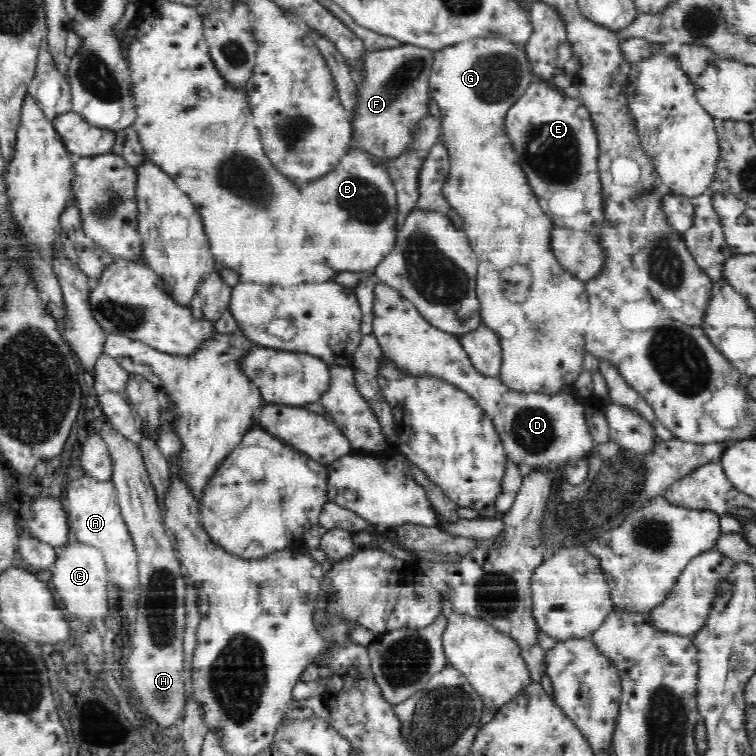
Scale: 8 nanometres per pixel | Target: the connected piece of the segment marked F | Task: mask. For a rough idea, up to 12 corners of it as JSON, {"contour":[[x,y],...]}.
{"contour":[[362,53],[353,148],[384,164],[413,152],[430,116],[433,53]]}

